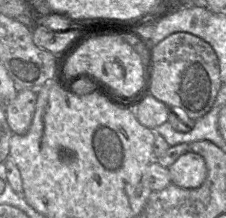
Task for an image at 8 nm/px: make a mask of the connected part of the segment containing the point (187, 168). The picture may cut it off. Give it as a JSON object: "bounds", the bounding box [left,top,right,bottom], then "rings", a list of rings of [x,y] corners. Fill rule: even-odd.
{"bounds":[169,152,206,188],"rings":[[[194,152],[182,154],[169,168],[171,184],[181,188],[199,188],[206,179],[204,158]]]}

